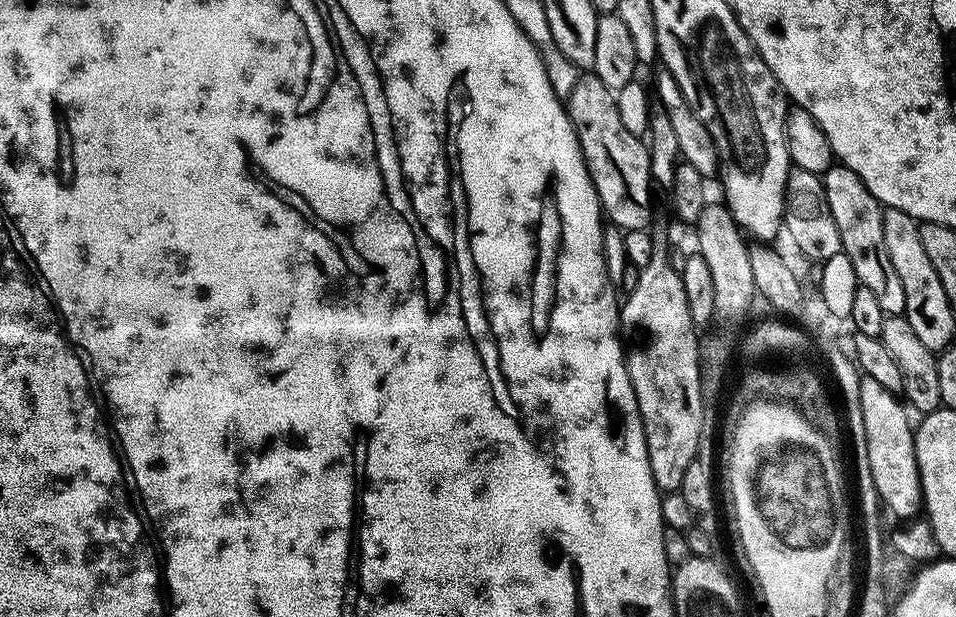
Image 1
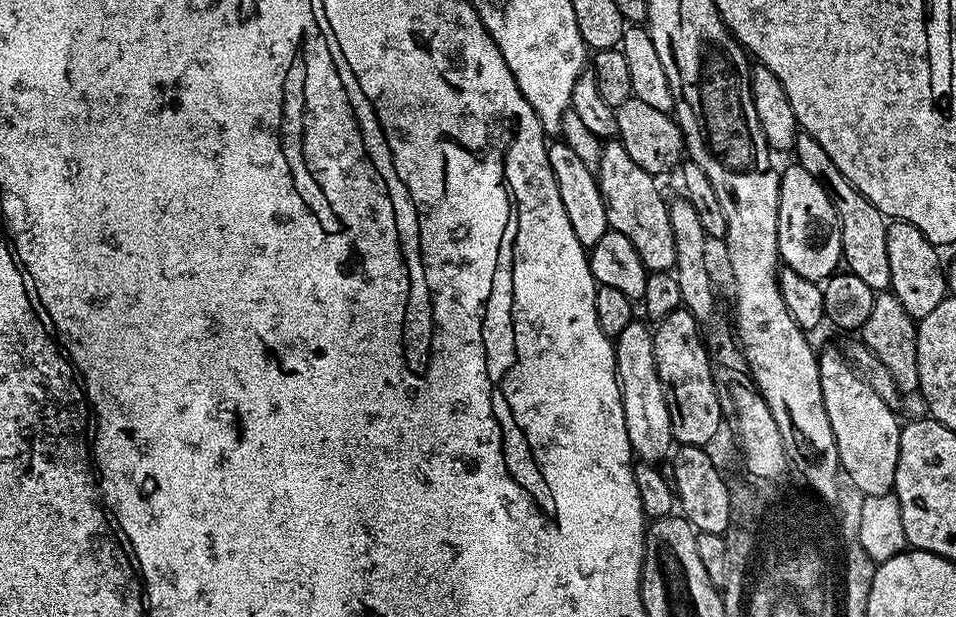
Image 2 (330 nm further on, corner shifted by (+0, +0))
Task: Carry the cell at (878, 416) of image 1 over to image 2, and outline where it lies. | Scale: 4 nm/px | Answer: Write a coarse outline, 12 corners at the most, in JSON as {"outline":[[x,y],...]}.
{"outline":[[818,359],[841,469],[893,491],[897,413],[844,359]]}

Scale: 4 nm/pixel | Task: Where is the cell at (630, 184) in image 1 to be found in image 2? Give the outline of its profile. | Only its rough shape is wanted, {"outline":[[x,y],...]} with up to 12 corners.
{"outline":[[608,142],[596,180],[608,227],[651,272],[676,267],[657,177]]}

